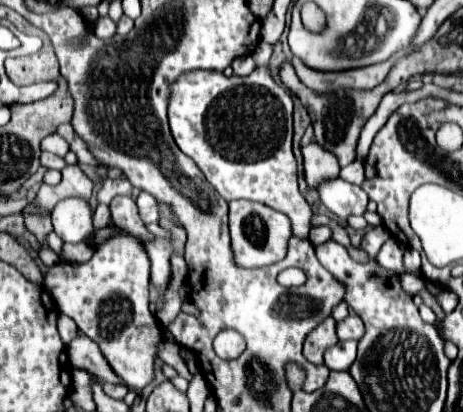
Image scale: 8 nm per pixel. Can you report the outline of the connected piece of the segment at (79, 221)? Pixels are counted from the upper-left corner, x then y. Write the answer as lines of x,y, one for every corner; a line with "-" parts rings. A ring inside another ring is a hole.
69,198
61,200
51,212
53,228
63,242
87,240
93,232
93,214
89,200

